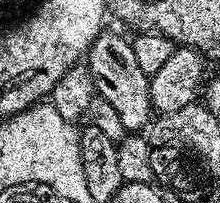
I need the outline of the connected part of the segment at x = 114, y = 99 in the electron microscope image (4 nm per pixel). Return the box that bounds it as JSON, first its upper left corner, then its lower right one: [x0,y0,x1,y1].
[87,32,153,132]

